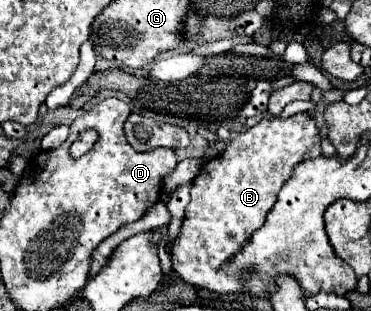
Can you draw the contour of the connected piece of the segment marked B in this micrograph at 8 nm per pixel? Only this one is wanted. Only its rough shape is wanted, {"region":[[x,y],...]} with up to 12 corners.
{"region":[[308,114],[260,120],[194,178],[172,266],[238,294],[220,266],[320,156]]}

